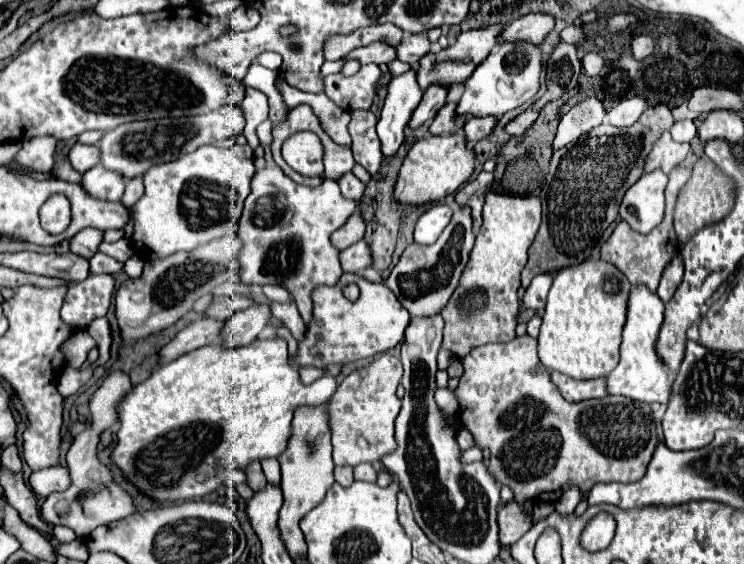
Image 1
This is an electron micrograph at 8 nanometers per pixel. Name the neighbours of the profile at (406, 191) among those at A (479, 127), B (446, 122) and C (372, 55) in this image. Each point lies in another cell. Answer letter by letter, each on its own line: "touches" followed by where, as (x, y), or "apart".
A: touches (465, 140)
B: touches (445, 134)
C: apart

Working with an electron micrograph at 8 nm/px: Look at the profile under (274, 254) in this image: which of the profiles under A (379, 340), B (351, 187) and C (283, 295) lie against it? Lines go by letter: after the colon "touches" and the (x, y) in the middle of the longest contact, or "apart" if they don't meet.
A: touches (314, 289)
B: touches (343, 194)
C: touches (282, 286)

